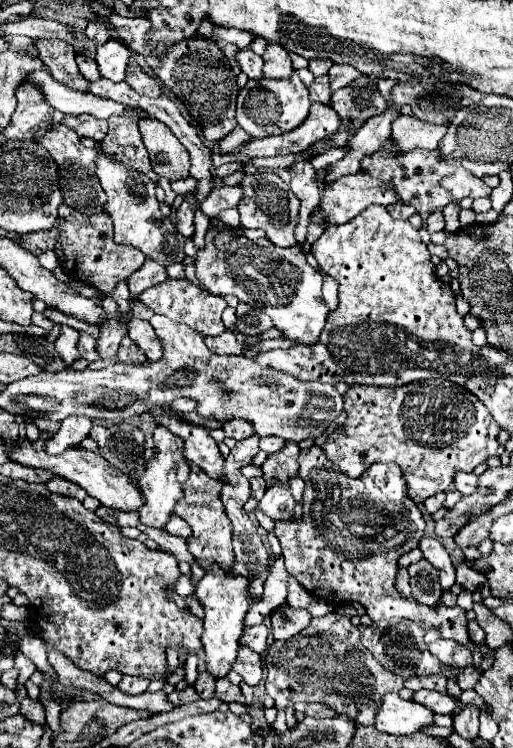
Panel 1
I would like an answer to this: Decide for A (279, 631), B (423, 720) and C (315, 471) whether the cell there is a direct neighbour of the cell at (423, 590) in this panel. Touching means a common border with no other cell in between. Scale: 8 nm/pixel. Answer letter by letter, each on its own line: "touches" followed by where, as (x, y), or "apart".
A: apart
B: apart
C: touches (422, 603)

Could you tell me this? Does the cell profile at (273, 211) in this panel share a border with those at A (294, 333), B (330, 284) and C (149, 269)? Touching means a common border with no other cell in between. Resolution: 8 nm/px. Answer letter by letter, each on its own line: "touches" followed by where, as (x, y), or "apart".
A: touches (275, 244)
B: apart
C: apart

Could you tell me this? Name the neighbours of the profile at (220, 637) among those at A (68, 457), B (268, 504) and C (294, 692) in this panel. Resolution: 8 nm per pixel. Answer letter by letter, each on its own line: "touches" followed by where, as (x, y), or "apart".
A: apart
B: apart
C: apart

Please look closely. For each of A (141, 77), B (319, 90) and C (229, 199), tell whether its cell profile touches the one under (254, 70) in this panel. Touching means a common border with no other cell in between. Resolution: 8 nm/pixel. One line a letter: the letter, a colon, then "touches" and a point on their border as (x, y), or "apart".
A: apart
B: apart
C: apart

